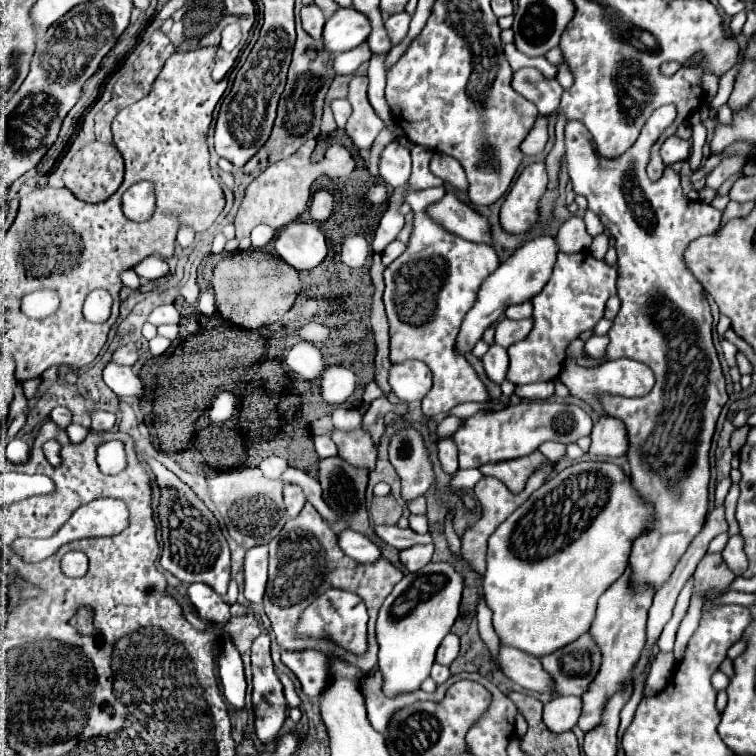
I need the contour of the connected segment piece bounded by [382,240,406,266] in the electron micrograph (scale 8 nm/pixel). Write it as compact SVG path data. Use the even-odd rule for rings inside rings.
M394 240L384 252L382 252L382 262L388 266L390 262L394 262L402 252L406 250L406 244L402 244L400 240Z

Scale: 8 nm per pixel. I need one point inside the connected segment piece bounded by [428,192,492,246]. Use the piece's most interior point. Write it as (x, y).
(456, 216)

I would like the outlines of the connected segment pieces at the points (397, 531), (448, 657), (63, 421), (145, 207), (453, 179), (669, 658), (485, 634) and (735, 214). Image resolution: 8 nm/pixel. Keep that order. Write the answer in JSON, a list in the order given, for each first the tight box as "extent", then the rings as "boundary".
[{"extent":[374,524,432,550],"boundary":[[[376,524],[374,532],[390,546],[402,550],[402,548],[410,548],[416,544],[430,544],[432,536],[430,534],[416,534],[410,528],[398,528],[398,526],[384,526],[384,524]]]},{"extent":[436,632,460,666],"boundary":[[[450,632],[450,634],[442,640],[442,644],[440,644],[438,652],[436,652],[436,662],[442,664],[442,666],[450,666],[450,664],[454,662],[454,658],[458,656],[458,648],[460,648],[460,640],[458,640],[456,634]]]},{"extent":[50,406,72,428],"boundary":[[[56,406],[50,416],[52,416],[52,420],[54,420],[60,428],[66,428],[66,426],[72,422],[72,412],[70,412],[66,406]]]},{"extent":[122,182,156,222],"boundary":[[[138,182],[122,194],[122,212],[130,220],[144,222],[154,214],[154,210],[156,210],[156,198],[152,182]]]},{"extent":[430,154,468,190],"boundary":[[[434,154],[430,160],[430,170],[434,176],[442,178],[445,183],[452,184],[458,190],[466,190],[468,182],[464,176],[464,168],[460,166],[460,162],[456,162],[454,158],[446,156],[446,154]]]},{"extent":[644,652,676,696],"boundary":[[[658,652],[658,654],[652,658],[644,696],[652,696],[652,694],[660,692],[660,690],[666,686],[668,678],[670,678],[670,674],[672,674],[672,670],[674,670],[674,664],[676,664],[676,660],[674,660],[674,654],[672,654],[672,652],[668,652],[668,654]]]},{"extent":[476,592,498,654],"boundary":[[[480,592],[478,608],[476,610],[478,610],[478,630],[480,630],[480,636],[486,642],[490,654],[494,654],[498,650],[498,634],[494,632],[494,626],[492,626],[492,610],[488,610],[482,592]]]},{"extent":[722,202,754,226],"boundary":[[[730,202],[728,206],[726,206],[726,210],[724,210],[724,214],[722,214],[722,226],[726,224],[726,222],[730,222],[732,218],[742,218],[742,216],[748,216],[750,212],[752,212],[752,208],[754,208],[754,202],[744,202],[744,204],[740,204],[740,202]]]}]

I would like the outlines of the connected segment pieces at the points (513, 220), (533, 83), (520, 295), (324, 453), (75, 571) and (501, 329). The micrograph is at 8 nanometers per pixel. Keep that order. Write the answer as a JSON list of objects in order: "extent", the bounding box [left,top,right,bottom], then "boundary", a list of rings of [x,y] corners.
[{"extent":[500,162,548,234],"boundary":[[[544,162],[528,164],[516,178],[510,194],[502,204],[500,210],[502,228],[510,234],[522,234],[532,230],[532,226],[540,218],[538,206],[546,188],[548,188],[546,164]]]},{"extent":[514,68,562,116],"boundary":[[[524,68],[514,72],[514,90],[522,94],[526,100],[536,104],[540,114],[550,116],[558,110],[560,96],[562,96],[562,86],[558,80],[546,80],[536,68]]]},{"extent":[456,234,558,356],"boundary":[[[542,234],[530,242],[526,242],[524,246],[520,246],[508,260],[502,262],[502,266],[484,280],[484,284],[480,286],[480,294],[476,304],[472,306],[472,310],[466,314],[462,326],[460,326],[460,334],[456,338],[456,352],[466,356],[468,352],[472,352],[472,348],[476,346],[476,342],[482,338],[484,330],[488,326],[492,326],[508,306],[516,304],[516,302],[524,302],[534,298],[544,284],[548,282],[552,268],[556,264],[556,256],[558,256],[558,244],[556,238],[550,234]]]},{"extent":[311,430,336,458],"boundary":[[[311,430],[312,442],[314,448],[318,452],[320,458],[328,458],[328,456],[336,456],[336,444],[332,441],[331,433],[314,434]]]},{"extent":[62,552,88,578],"boundary":[[[68,552],[68,554],[64,554],[62,570],[70,578],[84,576],[86,570],[88,570],[88,556],[84,556],[82,552]]]},{"extent":[496,318,532,348],"boundary":[[[532,318],[526,320],[500,320],[496,324],[496,344],[508,348],[510,342],[518,342],[518,338],[524,338],[532,328]]]}]

